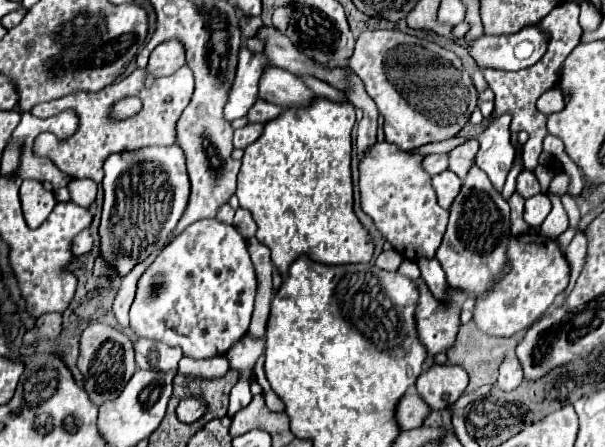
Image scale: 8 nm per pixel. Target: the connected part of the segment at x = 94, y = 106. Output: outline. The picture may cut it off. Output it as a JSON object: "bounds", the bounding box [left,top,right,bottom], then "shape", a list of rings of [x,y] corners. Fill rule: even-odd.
{"bounds":[30,66,194,184],"shape":[[[182,66],[180,70],[176,70],[170,76],[156,78],[150,86],[144,86],[144,80],[146,80],[146,70],[136,68],[130,76],[106,86],[100,92],[82,92],[80,90],[80,92],[70,92],[68,96],[52,100],[52,102],[36,104],[30,110],[30,114],[54,116],[66,108],[76,110],[78,118],[80,118],[80,128],[72,138],[60,140],[60,142],[52,134],[38,136],[34,152],[38,156],[50,156],[54,160],[54,164],[72,178],[90,178],[100,184],[102,182],[102,164],[110,154],[138,150],[138,148],[156,146],[156,144],[160,144],[160,146],[176,144],[176,122],[178,122],[180,114],[184,112],[184,108],[188,106],[190,96],[194,92],[192,70],[188,66]],[[130,94],[136,94],[138,98],[142,98],[142,104],[144,104],[142,110],[136,116],[132,116],[130,120],[120,120],[120,122],[108,120],[114,100],[120,100]]]}

